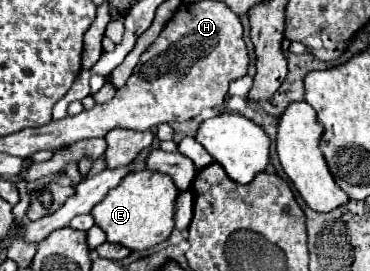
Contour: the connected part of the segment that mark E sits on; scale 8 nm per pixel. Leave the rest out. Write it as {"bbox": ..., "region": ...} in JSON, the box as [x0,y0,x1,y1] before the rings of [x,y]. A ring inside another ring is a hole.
{"bbox":[90,169,178,251],"region":[[[144,169],[126,175],[90,213],[110,243],[124,245],[130,251],[146,251],[166,241],[174,229],[174,193],[178,193],[178,189],[170,179]]]}

